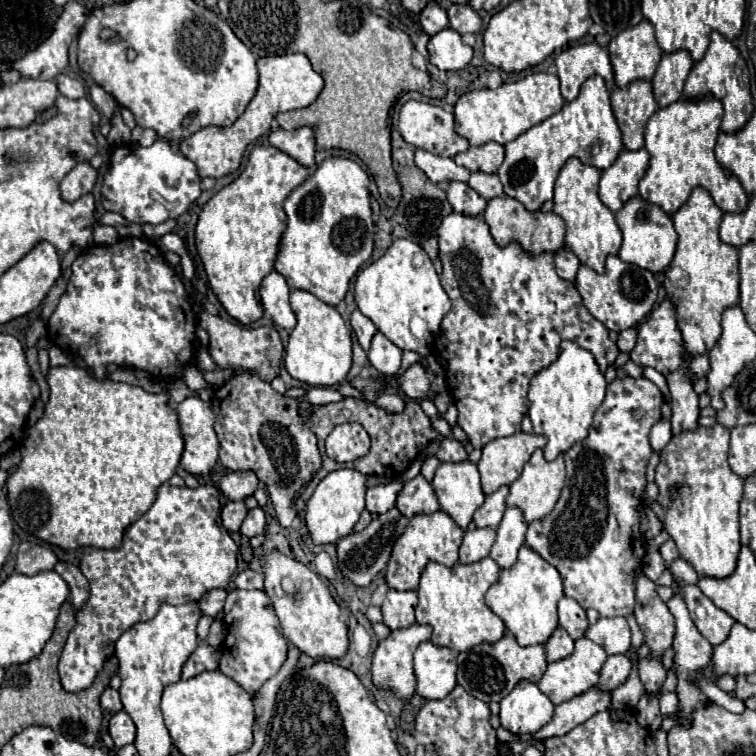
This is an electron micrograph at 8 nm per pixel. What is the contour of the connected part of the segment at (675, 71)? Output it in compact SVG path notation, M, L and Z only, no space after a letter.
M684 50L662 56L658 70L652 78L654 100L660 108L666 108L680 100L682 84L686 82L692 66L694 66L694 62L688 56L688 52L684 52Z

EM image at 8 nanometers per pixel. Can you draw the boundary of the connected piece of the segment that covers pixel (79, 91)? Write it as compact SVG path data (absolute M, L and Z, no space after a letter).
M60 74L56 78L56 84L58 84L60 94L64 94L66 98L84 98L86 96L84 84L80 80L76 80L76 78L70 78L68 74Z

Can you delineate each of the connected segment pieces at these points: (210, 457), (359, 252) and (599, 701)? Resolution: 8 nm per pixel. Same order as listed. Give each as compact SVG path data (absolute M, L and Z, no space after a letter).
M190 396L178 404L176 412L180 418L180 430L184 438L180 466L194 476L208 474L218 462L220 448L220 442L212 428L214 414L210 402Z
M330 158L324 160L318 170L306 178L284 202L284 212L288 216L286 232L280 242L280 252L276 258L276 272L280 272L290 288L306 290L320 298L330 306L338 306L348 288L350 280L356 276L360 266L368 262L372 256L372 242L374 242L374 222L372 222L372 208L370 208L370 194L368 194L370 178L368 174L348 158Z
M594 686L588 692L574 696L568 702L558 704L552 720L546 726L542 726L536 734L532 734L532 738L534 738L534 742L542 742L542 740L548 740L554 736L564 736L574 726L582 724L584 720L588 720L596 712L606 710L608 706L610 706L610 694L604 694Z

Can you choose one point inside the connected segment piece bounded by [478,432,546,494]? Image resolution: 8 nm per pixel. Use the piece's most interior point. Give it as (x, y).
(502, 460)

